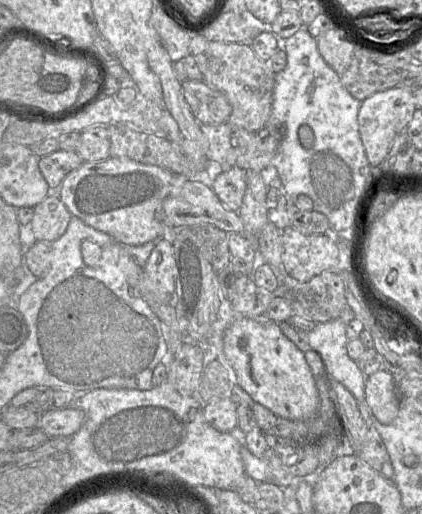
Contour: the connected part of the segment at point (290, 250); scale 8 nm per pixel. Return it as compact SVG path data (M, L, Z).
M288 227L283 231L282 263L286 273L298 282L335 269L338 246L325 234L302 234Z

